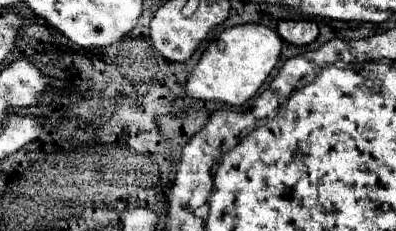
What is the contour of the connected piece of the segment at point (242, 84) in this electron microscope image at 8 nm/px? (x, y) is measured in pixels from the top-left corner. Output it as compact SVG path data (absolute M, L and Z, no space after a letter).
M242 24L228 28L204 50L200 62L196 64L186 82L186 92L190 98L198 98L204 102L214 100L224 102L228 106L242 106L258 92L258 88L270 76L272 68L280 58L280 50L282 50L280 36L266 26Z

